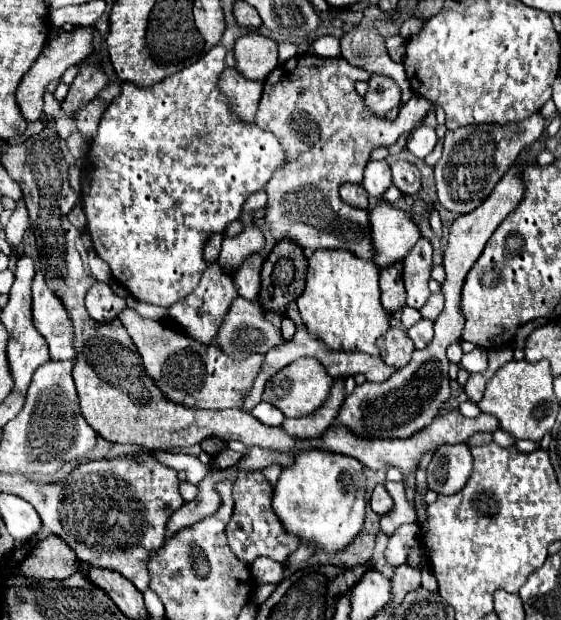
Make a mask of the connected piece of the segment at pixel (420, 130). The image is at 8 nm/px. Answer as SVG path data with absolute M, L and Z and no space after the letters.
M427 125L415 127L415 131L409 135L409 141L407 141L407 149L419 159L425 159L435 149L435 145L437 145L435 129Z

